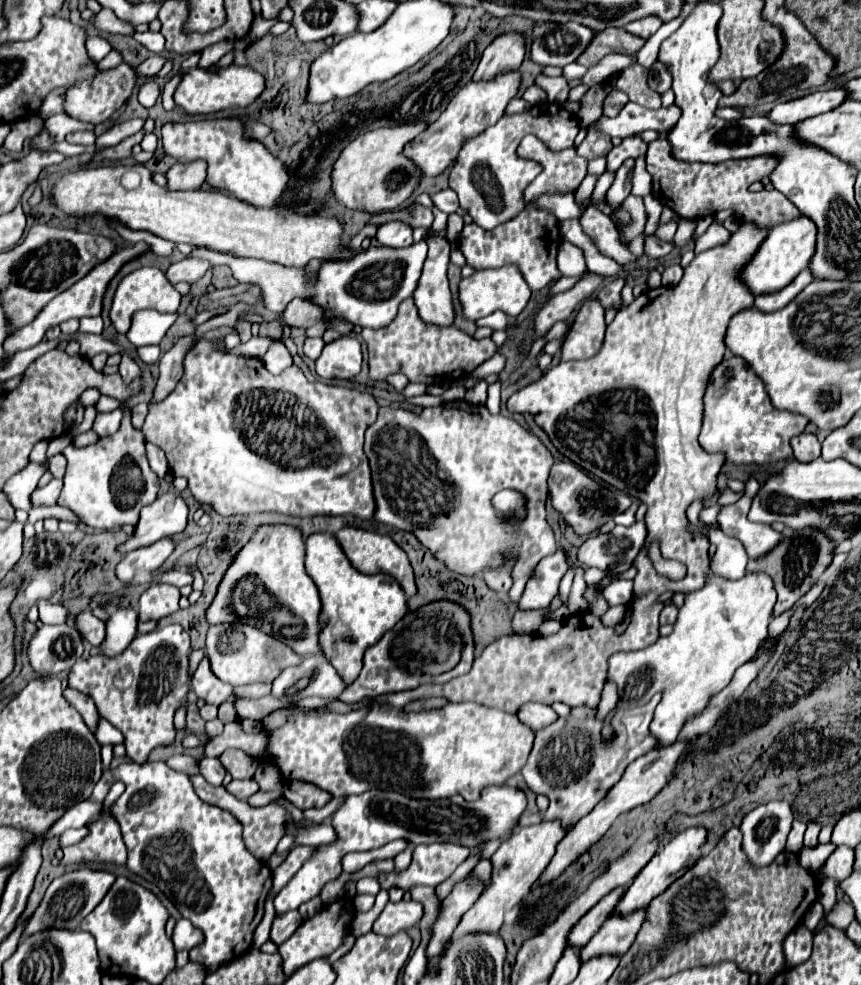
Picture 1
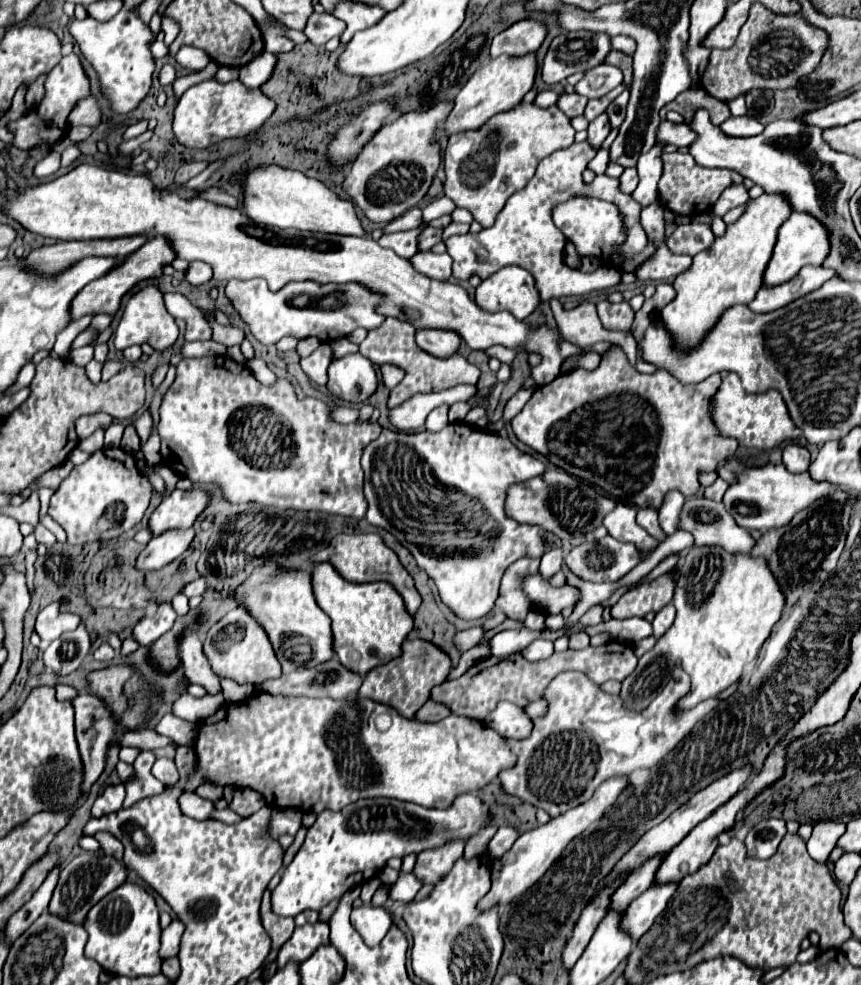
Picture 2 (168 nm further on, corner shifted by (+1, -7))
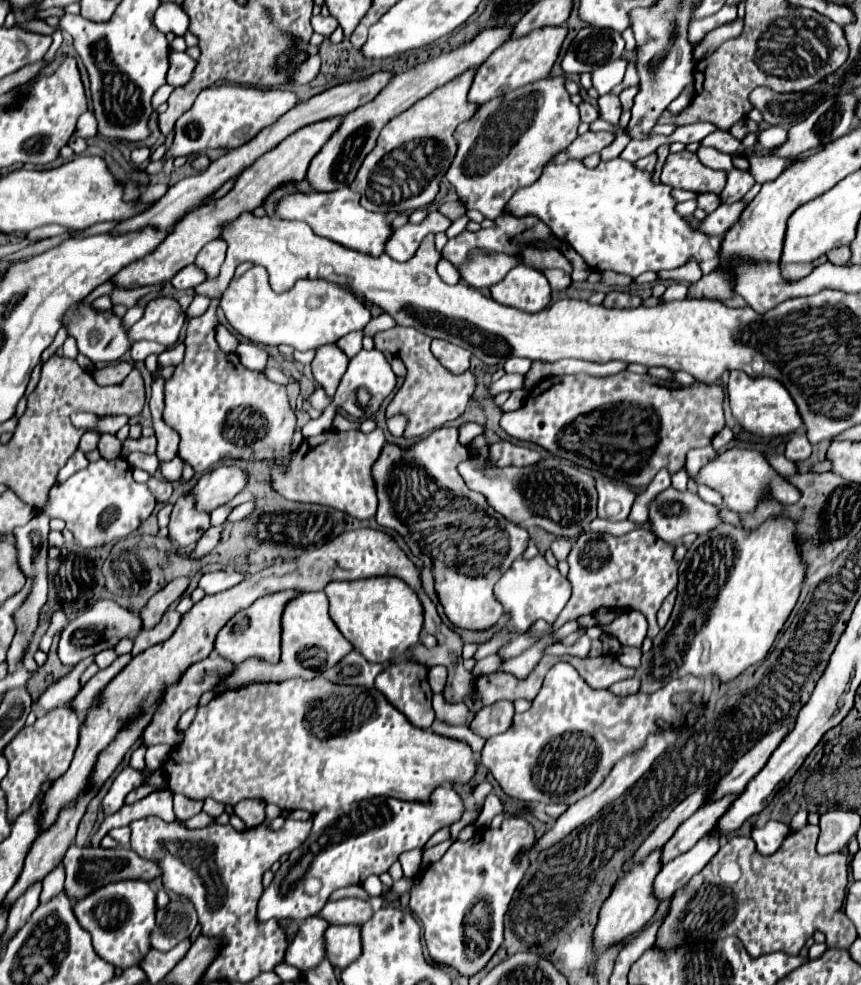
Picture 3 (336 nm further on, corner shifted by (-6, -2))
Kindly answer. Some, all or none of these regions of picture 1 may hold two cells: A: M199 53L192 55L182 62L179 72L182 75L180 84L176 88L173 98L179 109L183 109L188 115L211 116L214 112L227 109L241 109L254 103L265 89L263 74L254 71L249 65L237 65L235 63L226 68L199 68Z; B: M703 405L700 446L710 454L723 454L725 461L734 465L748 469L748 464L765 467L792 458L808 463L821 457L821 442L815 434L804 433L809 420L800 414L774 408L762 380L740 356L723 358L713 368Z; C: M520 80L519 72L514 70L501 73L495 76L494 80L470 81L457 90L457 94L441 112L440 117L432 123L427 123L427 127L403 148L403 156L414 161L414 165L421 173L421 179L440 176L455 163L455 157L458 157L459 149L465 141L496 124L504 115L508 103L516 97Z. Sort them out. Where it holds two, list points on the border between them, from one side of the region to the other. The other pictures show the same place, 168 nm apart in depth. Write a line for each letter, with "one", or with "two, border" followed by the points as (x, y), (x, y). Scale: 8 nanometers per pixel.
A: one
B: two, border (803, 433), (796, 435), (790, 441), (792, 457)
C: one

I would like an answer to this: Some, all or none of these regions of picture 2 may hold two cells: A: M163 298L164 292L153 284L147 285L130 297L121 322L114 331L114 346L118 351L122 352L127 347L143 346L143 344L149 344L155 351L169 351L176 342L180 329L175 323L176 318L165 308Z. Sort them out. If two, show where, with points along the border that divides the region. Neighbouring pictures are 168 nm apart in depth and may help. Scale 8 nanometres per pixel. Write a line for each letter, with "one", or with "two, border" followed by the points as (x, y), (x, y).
A: one

